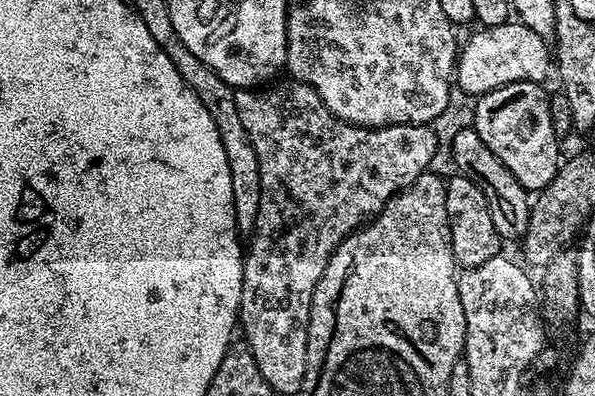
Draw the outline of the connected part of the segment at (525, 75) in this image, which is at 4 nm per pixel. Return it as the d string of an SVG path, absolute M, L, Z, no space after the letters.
M509 22L476 31L480 32L474 33L465 44L463 41L454 69L455 83L462 91L479 98L484 95L480 88L490 91L519 80L547 81L550 48L534 30L519 22Z

